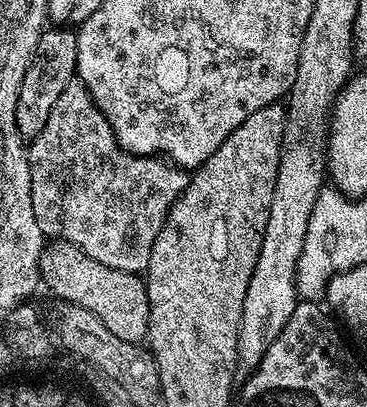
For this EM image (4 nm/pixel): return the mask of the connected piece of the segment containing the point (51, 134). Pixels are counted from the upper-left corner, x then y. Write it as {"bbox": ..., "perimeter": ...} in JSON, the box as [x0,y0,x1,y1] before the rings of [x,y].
{"bbox":[27,79,188,273],"perimeter":[[[73,79],[49,114],[49,122],[30,141],[27,161],[31,171],[33,218],[41,226],[44,237],[77,246],[89,258],[113,270],[146,273],[153,242],[167,220],[169,210],[187,188],[188,173],[176,164],[157,156],[135,156],[117,142],[105,114],[93,102],[89,90]]]}

